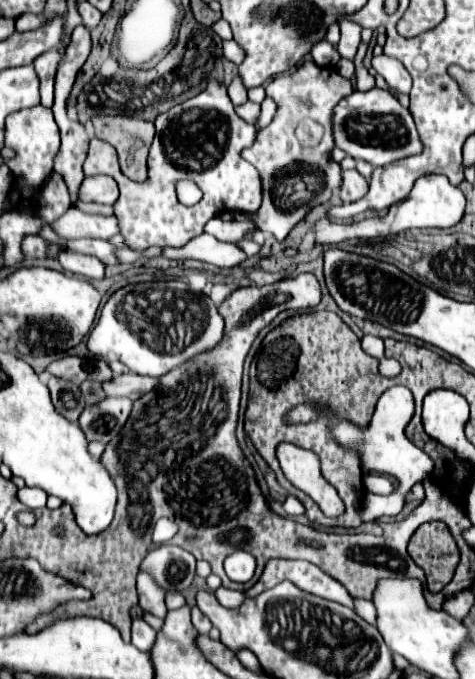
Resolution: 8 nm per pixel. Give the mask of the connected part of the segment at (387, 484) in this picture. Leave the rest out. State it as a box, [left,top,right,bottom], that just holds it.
[364,475,394,495]

